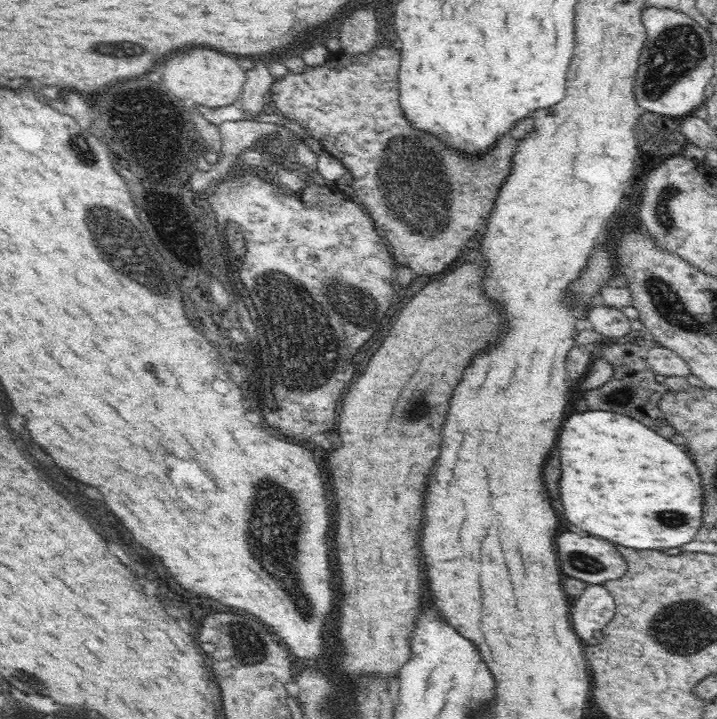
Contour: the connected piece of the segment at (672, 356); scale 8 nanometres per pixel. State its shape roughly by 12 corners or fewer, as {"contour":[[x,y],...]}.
{"contour":[[646,346],[656,375],[689,377],[691,368],[669,348]]}

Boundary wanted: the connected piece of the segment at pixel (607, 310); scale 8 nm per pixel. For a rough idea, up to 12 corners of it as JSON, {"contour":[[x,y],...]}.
{"contour":[[594,304],[584,314],[585,325],[610,341],[631,328],[618,308]]}

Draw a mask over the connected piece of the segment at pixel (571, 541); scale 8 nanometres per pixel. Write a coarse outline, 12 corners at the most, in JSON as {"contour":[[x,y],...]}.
{"contour":[[564,532],[555,542],[564,576],[602,585],[627,572],[606,540]]}

